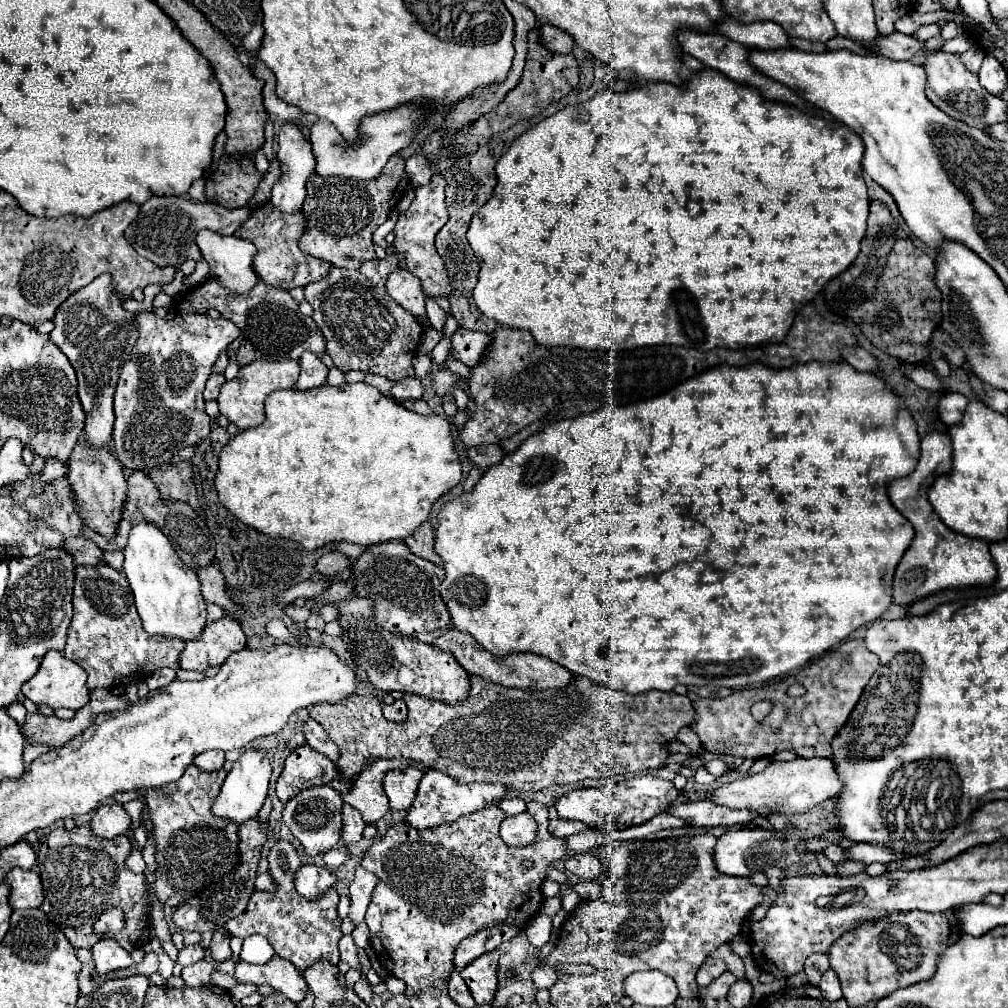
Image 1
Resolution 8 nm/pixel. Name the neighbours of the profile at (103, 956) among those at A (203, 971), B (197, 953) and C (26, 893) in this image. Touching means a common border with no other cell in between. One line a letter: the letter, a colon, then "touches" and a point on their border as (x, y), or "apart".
A: apart
B: apart
C: apart

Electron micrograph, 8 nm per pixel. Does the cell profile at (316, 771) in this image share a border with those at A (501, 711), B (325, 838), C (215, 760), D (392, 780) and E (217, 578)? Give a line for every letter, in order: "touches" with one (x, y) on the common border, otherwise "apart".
A: touches (336, 768)
B: touches (307, 788)
C: apart
D: apart
E: apart

